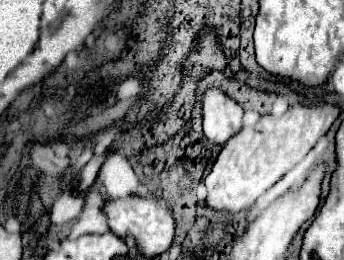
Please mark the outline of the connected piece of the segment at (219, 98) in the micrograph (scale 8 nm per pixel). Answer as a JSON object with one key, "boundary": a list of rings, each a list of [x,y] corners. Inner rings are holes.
{"boundary":[[[208,88],[202,96],[202,126],[214,144],[226,144],[242,128],[244,110],[220,88]]]}

